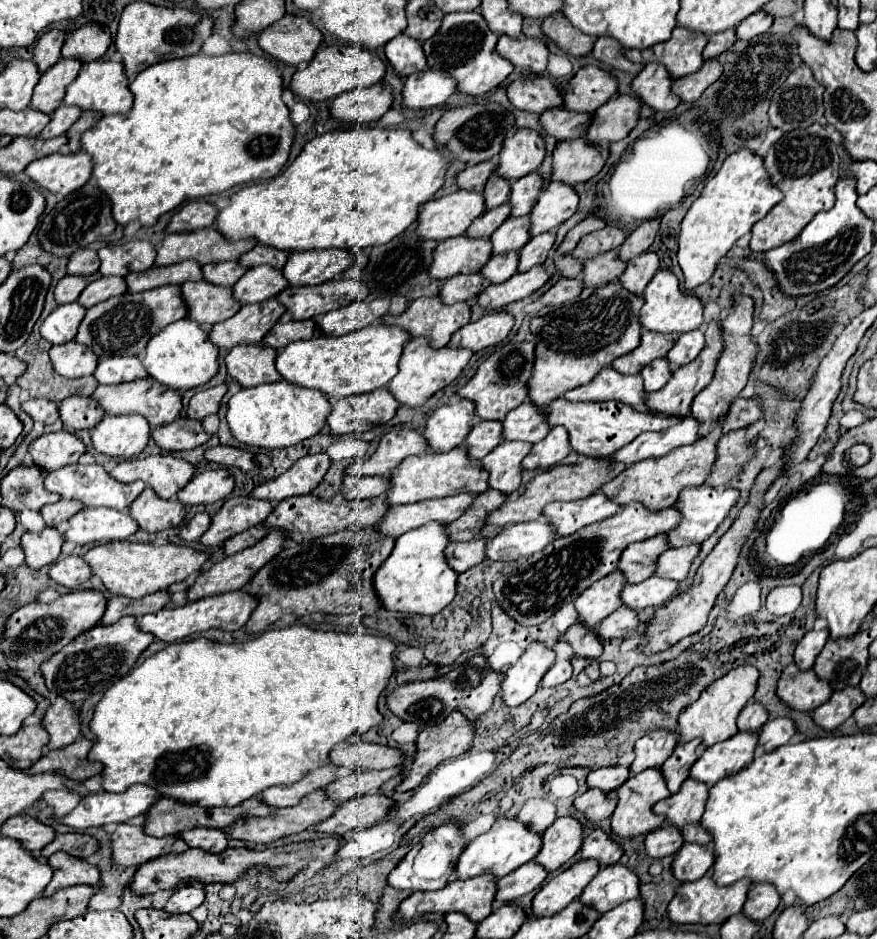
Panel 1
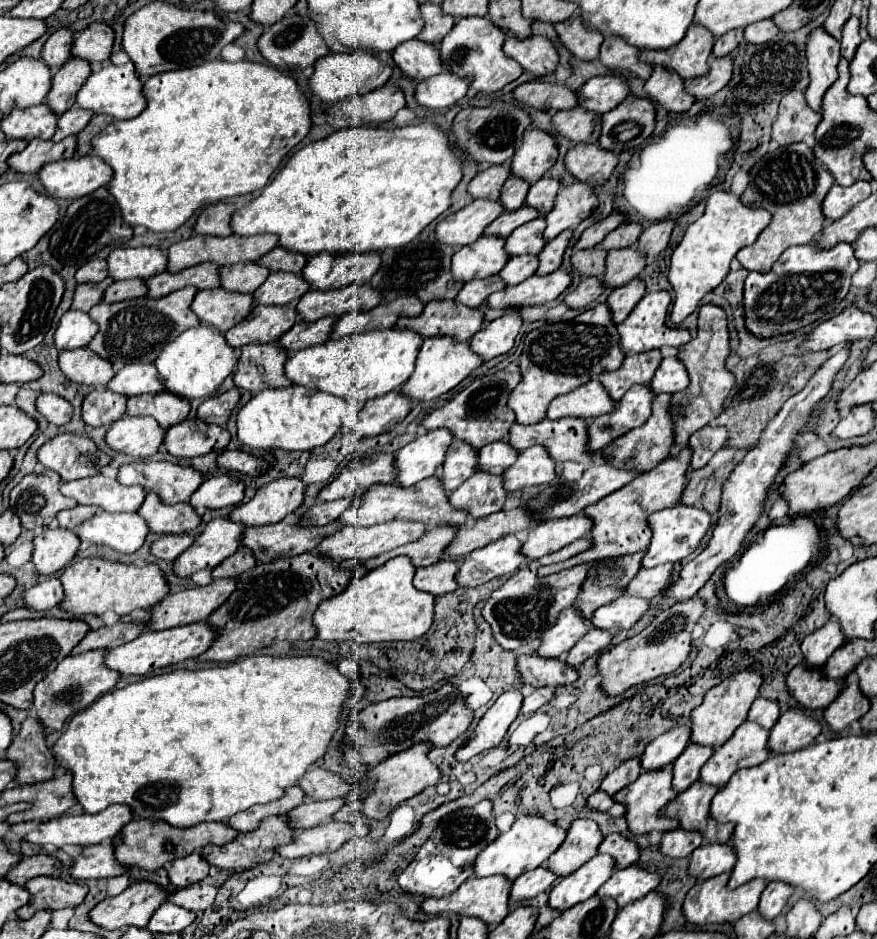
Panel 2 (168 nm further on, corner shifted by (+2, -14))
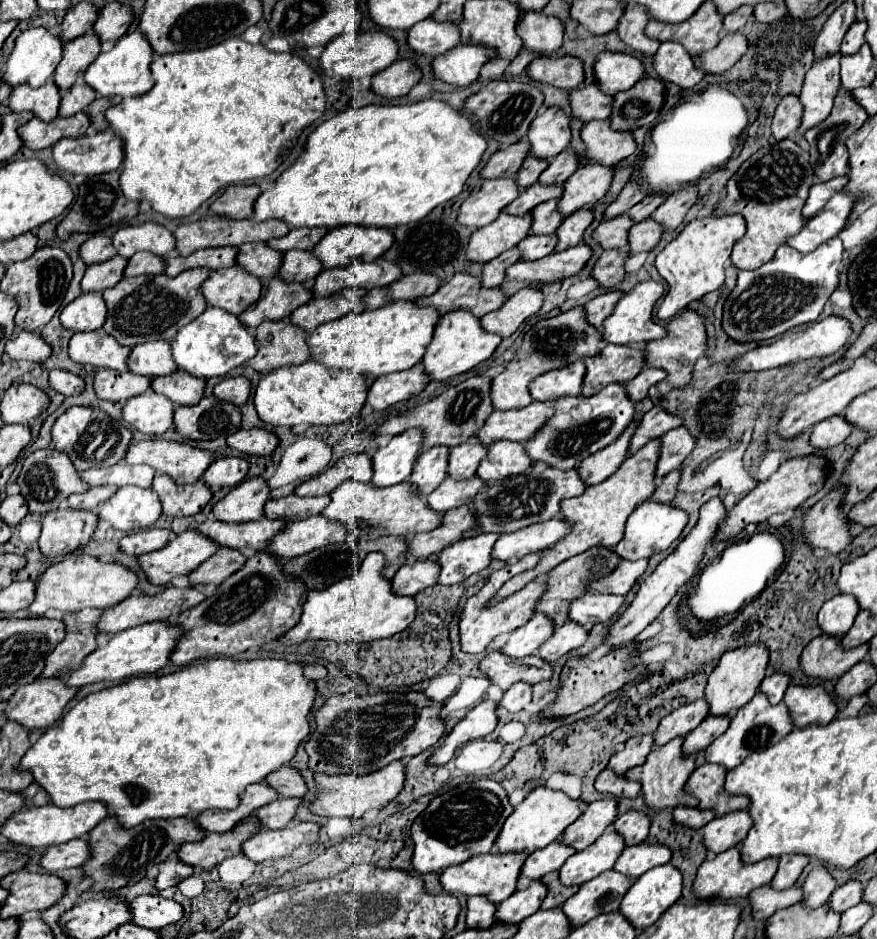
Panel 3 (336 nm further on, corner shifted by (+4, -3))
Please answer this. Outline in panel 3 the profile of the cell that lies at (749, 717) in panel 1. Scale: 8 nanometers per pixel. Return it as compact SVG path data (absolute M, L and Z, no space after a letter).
M772 674L772 676L766 676L762 680L762 684L760 684L758 690L768 696L770 704L778 704L778 702L782 702L782 696L784 696L788 684L790 684L788 676L784 676L784 674Z

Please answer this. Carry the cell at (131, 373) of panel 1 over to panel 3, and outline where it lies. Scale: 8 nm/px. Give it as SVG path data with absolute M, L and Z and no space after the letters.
M148 342L134 346L128 356L128 372L142 376L168 376L176 372L168 342Z

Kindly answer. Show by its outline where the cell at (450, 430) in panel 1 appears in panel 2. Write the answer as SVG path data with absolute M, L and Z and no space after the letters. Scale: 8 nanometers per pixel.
M434 429L418 435L406 447L396 451L394 465L398 469L396 485L410 487L422 479L428 479L442 465L446 447L452 443L450 431Z

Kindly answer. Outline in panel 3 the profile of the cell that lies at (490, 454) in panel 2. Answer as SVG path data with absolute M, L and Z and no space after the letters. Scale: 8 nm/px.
M468 440L468 442L452 448L448 474L456 480L474 476L480 460L484 458L484 452L488 452L488 446L482 446L478 440Z

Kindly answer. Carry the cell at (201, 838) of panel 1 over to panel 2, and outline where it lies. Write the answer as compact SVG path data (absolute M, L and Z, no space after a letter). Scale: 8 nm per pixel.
M192 853L192 855L186 855L182 859L176 859L170 865L168 881L172 887L182 889L182 887L188 887L188 885L202 881L208 875L208 869L210 869L210 865L202 863L198 853Z

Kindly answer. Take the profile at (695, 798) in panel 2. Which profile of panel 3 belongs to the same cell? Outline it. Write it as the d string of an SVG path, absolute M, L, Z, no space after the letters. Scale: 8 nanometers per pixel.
M702 764L690 774L690 778L684 786L684 790L688 794L698 798L698 808L712 810L716 818L720 818L728 812L738 812L738 810L748 808L748 798L728 796L724 792L724 776L726 776L724 766Z

